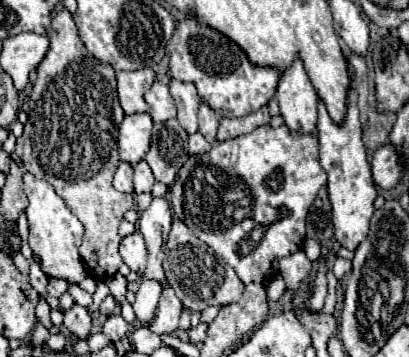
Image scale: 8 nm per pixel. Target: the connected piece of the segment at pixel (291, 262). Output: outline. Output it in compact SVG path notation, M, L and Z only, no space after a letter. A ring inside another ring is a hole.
M299 249L279 261L279 273L285 279L287 289L299 289L301 281L305 281L311 273L311 261L305 257L305 251Z

